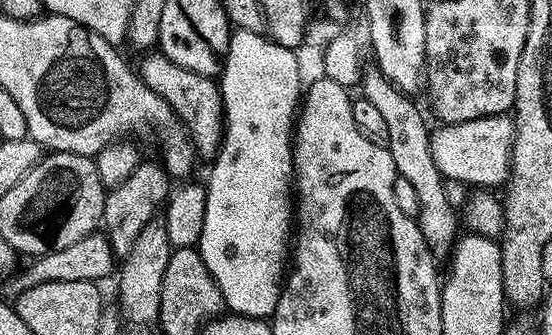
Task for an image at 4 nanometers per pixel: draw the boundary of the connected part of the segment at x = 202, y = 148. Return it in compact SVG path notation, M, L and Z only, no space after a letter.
M145 52L140 55L141 63L136 63L137 75L179 116L185 126L189 138L193 141L193 149L202 159L216 158L221 148L221 140L225 137L225 109L221 99L221 87L207 76L199 76L199 72L187 72L187 68L179 68L167 55L160 52Z

